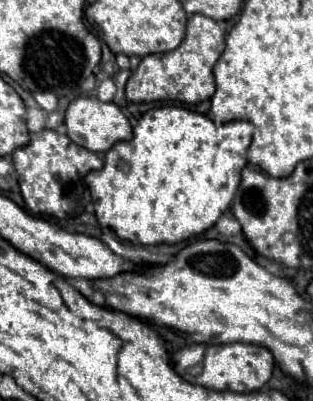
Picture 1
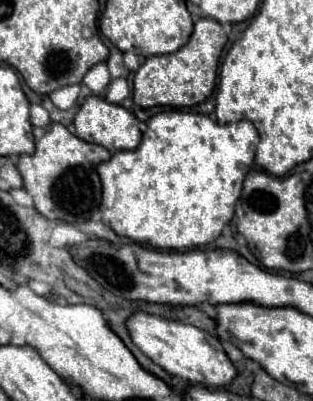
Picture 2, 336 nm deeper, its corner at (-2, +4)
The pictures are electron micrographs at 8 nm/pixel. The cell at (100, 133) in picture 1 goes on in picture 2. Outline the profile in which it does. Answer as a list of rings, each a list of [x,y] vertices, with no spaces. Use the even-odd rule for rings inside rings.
[[[90,95],[84,99],[80,111],[74,117],[74,127],[76,127],[76,137],[80,137],[82,141],[88,143],[98,143],[102,147],[106,147],[110,153],[116,151],[124,151],[124,149],[136,149],[140,145],[142,133],[138,129],[138,119],[126,111],[122,105],[114,105],[108,103],[106,99],[98,97],[98,95]]]

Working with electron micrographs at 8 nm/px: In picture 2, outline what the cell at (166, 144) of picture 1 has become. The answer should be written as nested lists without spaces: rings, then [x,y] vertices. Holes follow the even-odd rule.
[[[162,111],[156,113],[148,123],[148,129],[142,135],[142,143],[138,145],[138,149],[134,151],[118,151],[114,153],[108,161],[100,163],[98,175],[102,179],[102,203],[100,203],[100,211],[102,211],[102,221],[106,225],[112,227],[112,231],[116,235],[122,237],[130,237],[138,243],[156,247],[156,249],[190,249],[190,247],[198,247],[198,245],[206,245],[212,243],[222,229],[230,223],[232,215],[234,215],[234,205],[242,193],[242,181],[250,169],[250,165],[254,163],[254,153],[256,153],[256,145],[258,145],[258,131],[250,121],[236,121],[236,123],[228,123],[228,125],[218,125],[216,121],[212,121],[208,115],[200,115],[200,113],[186,113],[186,111]]]

